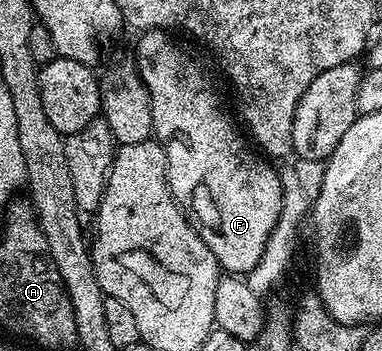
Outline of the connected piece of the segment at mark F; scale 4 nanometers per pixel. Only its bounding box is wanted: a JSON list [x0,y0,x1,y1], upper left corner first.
[136,29,280,275]

